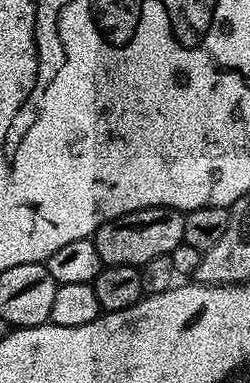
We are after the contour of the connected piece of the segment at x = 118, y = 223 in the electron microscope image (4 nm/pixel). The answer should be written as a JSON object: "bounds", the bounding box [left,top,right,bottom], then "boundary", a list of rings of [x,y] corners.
{"bounds":[93,206,185,266],"boundary":[[[152,206],[119,216],[103,224],[93,233],[95,248],[99,248],[102,263],[107,266],[136,266],[155,260],[155,256],[171,254],[172,250],[184,243],[183,220],[185,214],[166,206]]]}

